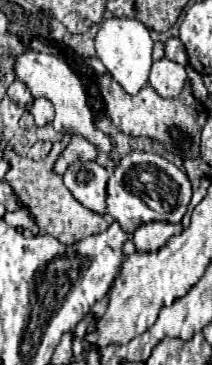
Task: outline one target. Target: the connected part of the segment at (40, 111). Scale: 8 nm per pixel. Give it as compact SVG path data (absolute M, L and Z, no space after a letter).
M36 98L34 104L28 108L36 120L36 126L46 126L54 120L54 104L46 98Z

